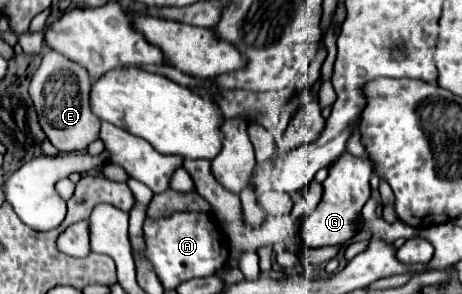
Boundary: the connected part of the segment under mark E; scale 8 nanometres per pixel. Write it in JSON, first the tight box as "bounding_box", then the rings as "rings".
{"bounding_box":[29,50,101,152],"rings":[[[45,50],[43,62],[31,80],[29,92],[47,138],[59,148],[59,152],[81,152],[99,138],[101,120],[91,112],[91,84],[93,80],[83,66],[55,50]]]}

